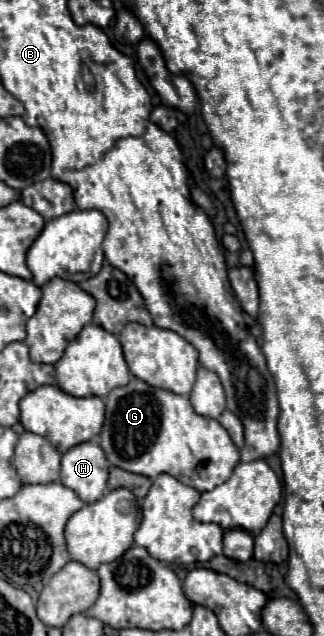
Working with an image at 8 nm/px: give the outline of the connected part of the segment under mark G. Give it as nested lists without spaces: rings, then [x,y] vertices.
[[[130,378],[126,386],[114,388],[104,402],[106,422],[98,442],[106,458],[122,470],[148,478],[170,474],[182,484],[206,492],[226,482],[240,462],[240,452],[230,442],[226,430],[222,430],[222,424],[196,414],[188,396],[152,388],[138,378]]]

